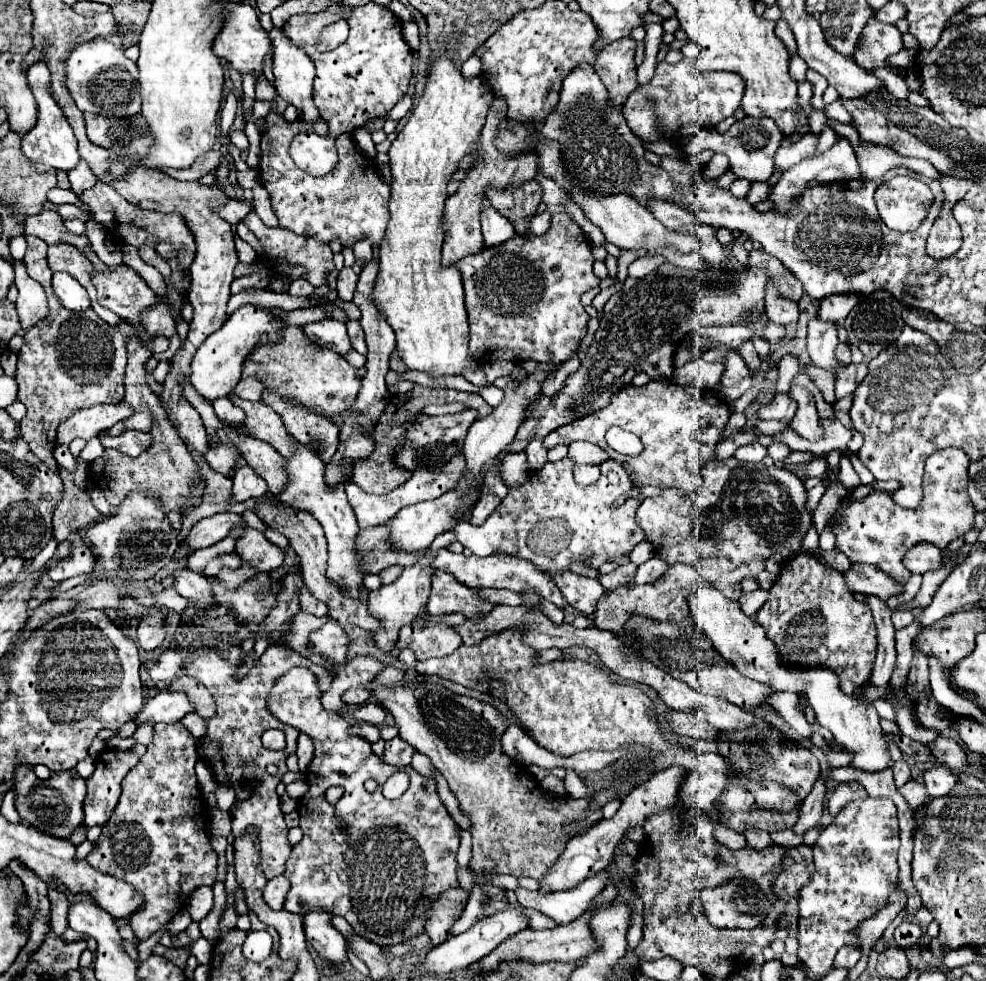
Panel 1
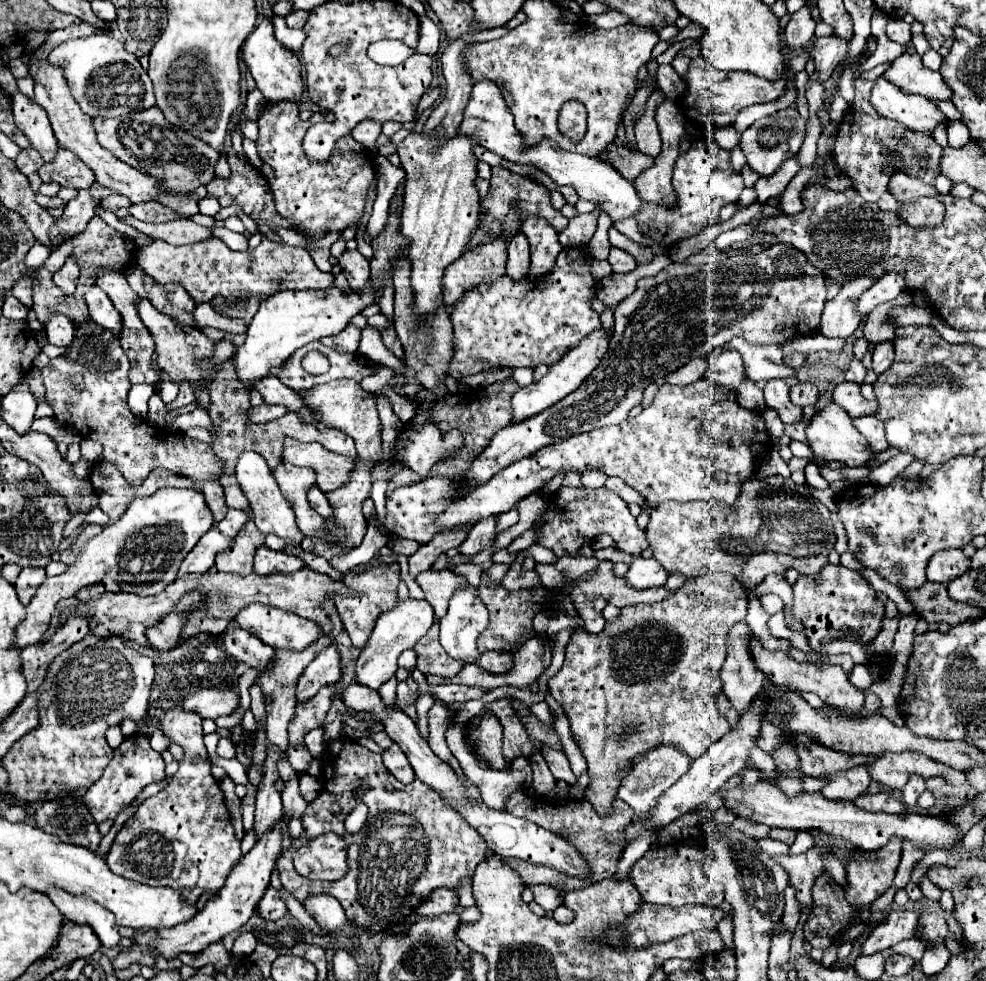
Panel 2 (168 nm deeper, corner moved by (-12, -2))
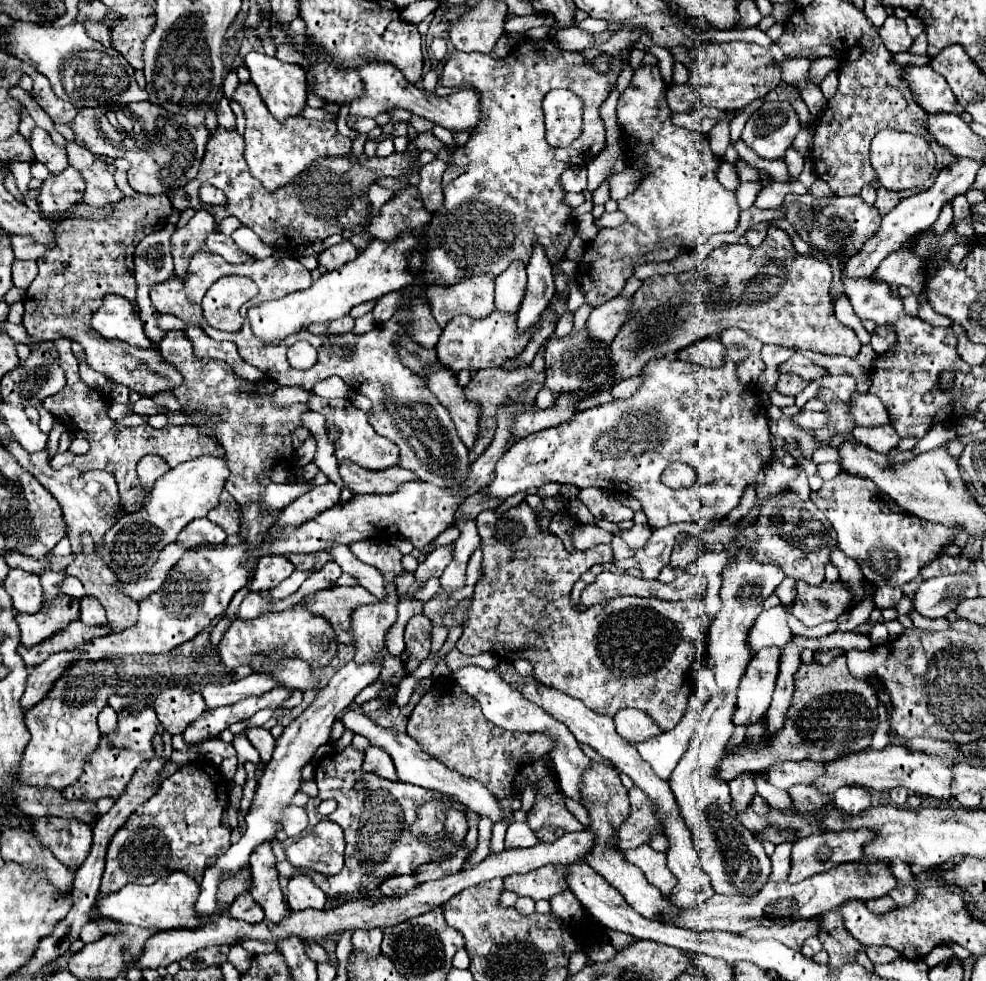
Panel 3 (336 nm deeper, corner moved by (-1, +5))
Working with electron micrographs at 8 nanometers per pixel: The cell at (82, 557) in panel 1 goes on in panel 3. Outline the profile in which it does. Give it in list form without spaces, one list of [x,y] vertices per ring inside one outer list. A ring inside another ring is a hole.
[[[84,597],[82,599],[82,609],[80,609],[80,619],[86,625],[104,625],[106,621],[106,611],[100,605],[100,601],[96,597]]]

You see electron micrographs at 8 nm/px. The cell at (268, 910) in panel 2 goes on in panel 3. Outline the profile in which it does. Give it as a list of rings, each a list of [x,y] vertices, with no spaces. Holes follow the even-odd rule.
[[[244,895],[244,897],[238,897],[232,907],[228,909],[228,915],[232,919],[240,919],[240,921],[246,921],[250,925],[254,923],[260,923],[264,919],[264,911],[260,909],[260,905],[256,905],[256,901],[252,901],[250,895]]]

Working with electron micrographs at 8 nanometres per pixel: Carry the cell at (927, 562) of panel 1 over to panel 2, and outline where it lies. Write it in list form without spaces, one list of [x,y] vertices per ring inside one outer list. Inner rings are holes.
[[[939,550],[935,556],[931,556],[927,564],[927,580],[931,582],[951,582],[953,578],[961,576],[969,570],[969,558],[955,550]]]

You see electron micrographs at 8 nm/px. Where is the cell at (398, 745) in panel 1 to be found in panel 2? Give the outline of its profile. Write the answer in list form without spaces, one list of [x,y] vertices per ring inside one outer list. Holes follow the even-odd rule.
[[[393,744],[389,750],[383,752],[383,764],[399,782],[407,784],[407,782],[415,780],[415,772],[413,772],[407,756],[399,748],[399,744]]]

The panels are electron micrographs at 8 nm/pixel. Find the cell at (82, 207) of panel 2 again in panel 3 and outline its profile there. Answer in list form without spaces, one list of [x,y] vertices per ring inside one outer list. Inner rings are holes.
[[[12,237],[12,249],[14,249],[14,257],[22,261],[38,259],[48,251],[42,245],[36,245],[30,237]]]

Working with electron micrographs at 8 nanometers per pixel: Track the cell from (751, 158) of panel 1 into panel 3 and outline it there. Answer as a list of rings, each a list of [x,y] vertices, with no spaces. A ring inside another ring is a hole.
[[[766,101],[746,123],[742,141],[762,159],[780,159],[798,131],[798,113],[788,101]]]

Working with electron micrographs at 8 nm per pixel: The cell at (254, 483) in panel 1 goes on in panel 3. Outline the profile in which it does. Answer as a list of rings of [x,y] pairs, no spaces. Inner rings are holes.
[[[206,517],[190,521],[190,525],[186,525],[176,539],[176,543],[184,545],[186,549],[194,549],[196,545],[202,545],[202,543],[218,545],[224,541],[226,541],[226,533],[218,525],[212,525],[212,521],[208,521]]]

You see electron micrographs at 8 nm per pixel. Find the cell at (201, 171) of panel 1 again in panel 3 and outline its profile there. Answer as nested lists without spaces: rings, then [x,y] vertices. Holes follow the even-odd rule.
[[[150,101],[144,103],[130,103],[130,105],[114,105],[114,107],[94,107],[94,109],[80,109],[74,121],[70,123],[70,129],[74,131],[74,141],[80,147],[86,147],[94,155],[104,155],[110,159],[126,159],[130,163],[128,171],[128,185],[136,193],[152,195],[152,193],[168,193],[168,189],[176,189],[180,185],[186,185],[196,177],[200,161],[204,157],[204,145],[208,141],[208,129],[206,125],[188,125],[184,121],[184,115],[170,115],[166,117],[166,111]]]

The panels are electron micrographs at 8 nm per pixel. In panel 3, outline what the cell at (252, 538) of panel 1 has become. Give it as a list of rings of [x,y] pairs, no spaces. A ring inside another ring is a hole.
[[[262,557],[258,561],[254,579],[248,589],[260,591],[260,589],[272,589],[278,583],[282,583],[286,577],[290,577],[294,571],[294,565],[286,557]]]

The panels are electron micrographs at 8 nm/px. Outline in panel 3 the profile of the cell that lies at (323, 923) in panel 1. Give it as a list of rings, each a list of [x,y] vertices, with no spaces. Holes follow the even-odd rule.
[[[306,873],[290,877],[290,881],[288,881],[288,897],[286,899],[288,899],[288,905],[290,905],[292,911],[324,909],[324,905],[326,905],[324,891]]]

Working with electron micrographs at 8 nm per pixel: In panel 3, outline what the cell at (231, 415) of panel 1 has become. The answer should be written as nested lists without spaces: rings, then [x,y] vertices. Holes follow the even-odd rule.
[[[278,387],[272,397],[278,401],[278,405],[290,405],[290,403],[308,403],[310,391],[300,387]]]

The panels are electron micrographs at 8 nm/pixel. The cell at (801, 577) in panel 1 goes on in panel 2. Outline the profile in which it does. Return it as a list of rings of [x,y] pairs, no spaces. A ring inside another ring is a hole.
[[[827,564],[817,576],[799,576],[799,580],[793,584],[793,606],[799,608],[795,612],[791,610],[791,616],[803,624],[803,632],[811,648],[819,648],[827,642],[839,640],[841,636],[853,634],[859,636],[861,644],[871,644],[881,632],[885,618],[885,606],[875,598],[875,590],[869,586],[869,582],[859,572],[853,572],[841,564]]]

